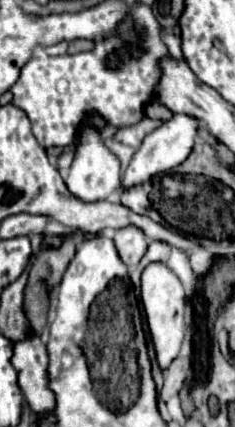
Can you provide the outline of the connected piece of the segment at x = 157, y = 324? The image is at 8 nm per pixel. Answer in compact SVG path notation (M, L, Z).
M149 263L141 275L141 301L145 307L149 331L157 351L157 361L163 369L177 357L185 334L185 316L188 316L190 305L179 277L165 263Z

